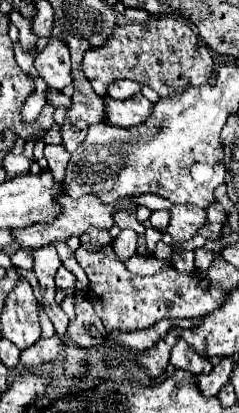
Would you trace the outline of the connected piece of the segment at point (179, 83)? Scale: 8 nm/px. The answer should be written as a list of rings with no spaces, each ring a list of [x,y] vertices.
[[[151,17],[145,23],[115,27],[111,39],[103,47],[95,47],[85,53],[81,69],[95,93],[101,97],[105,97],[107,87],[119,79],[149,85],[161,97],[171,97],[189,85],[205,85],[213,71],[213,57],[205,41],[201,41],[187,23],[175,17]]]

